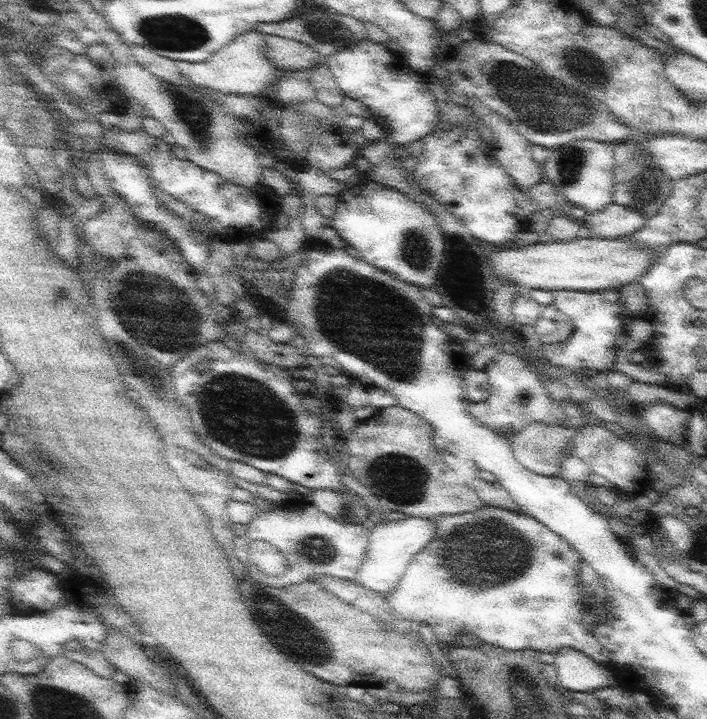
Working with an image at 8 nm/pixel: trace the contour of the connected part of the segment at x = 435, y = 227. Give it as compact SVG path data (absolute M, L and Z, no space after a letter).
M366 178L337 194L337 209L330 219L331 227L370 265L422 288L434 286L444 258L444 231L424 204Z

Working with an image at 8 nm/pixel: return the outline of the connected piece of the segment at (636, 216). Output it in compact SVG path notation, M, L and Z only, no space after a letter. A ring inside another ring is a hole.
M612 202L606 209L584 220L579 236L588 234L588 237L603 236L605 239L628 237L641 230L647 220L635 208Z

